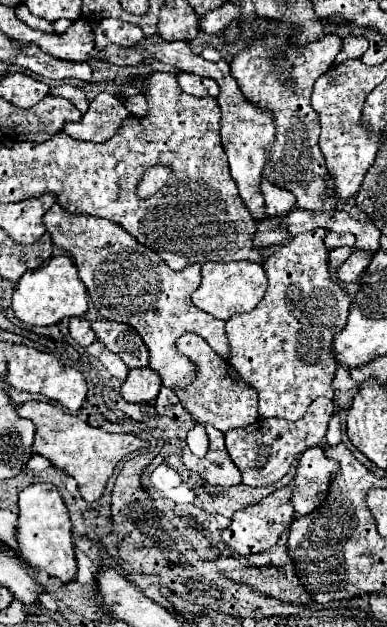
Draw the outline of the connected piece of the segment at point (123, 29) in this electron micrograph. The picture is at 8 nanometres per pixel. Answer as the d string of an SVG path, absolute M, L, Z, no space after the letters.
M106 18L92 24L92 32L96 34L96 46L108 46L108 44L136 46L144 38L138 26L132 26L128 22L114 20L114 18Z

